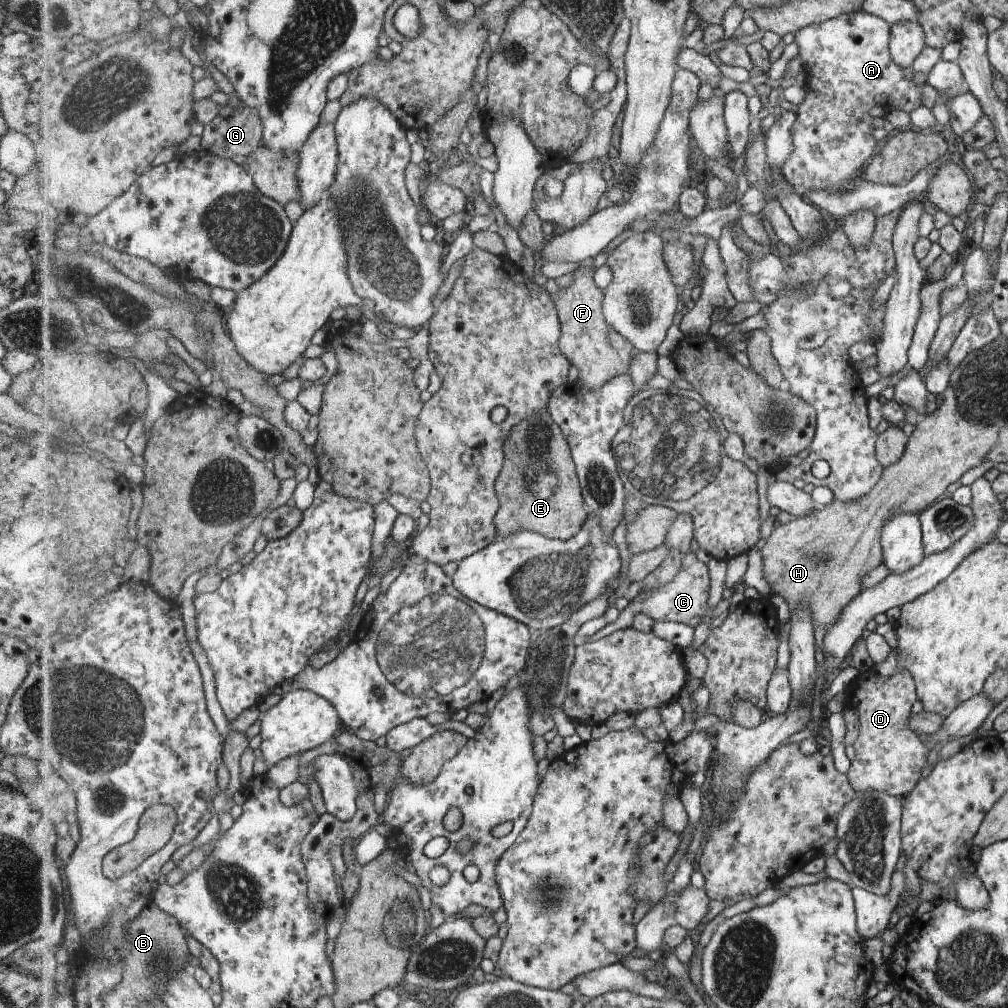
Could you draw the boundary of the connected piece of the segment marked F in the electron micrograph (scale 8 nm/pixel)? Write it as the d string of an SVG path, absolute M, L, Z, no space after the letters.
M591 260L581 263L573 275L573 282L567 288L560 288L559 294L552 296L560 315L562 336L560 348L568 360L578 370L578 381L587 390L601 390L607 382L617 376L628 374L631 359L636 354L633 344L620 334L603 316L603 294L595 283L595 268Z

